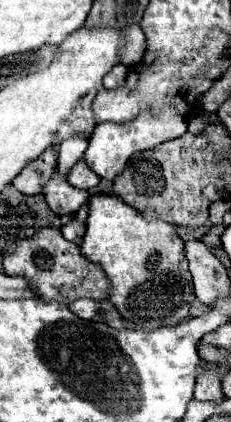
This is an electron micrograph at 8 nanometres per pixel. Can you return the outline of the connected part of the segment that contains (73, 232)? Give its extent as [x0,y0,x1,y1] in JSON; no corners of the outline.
[61,220,85,244]

